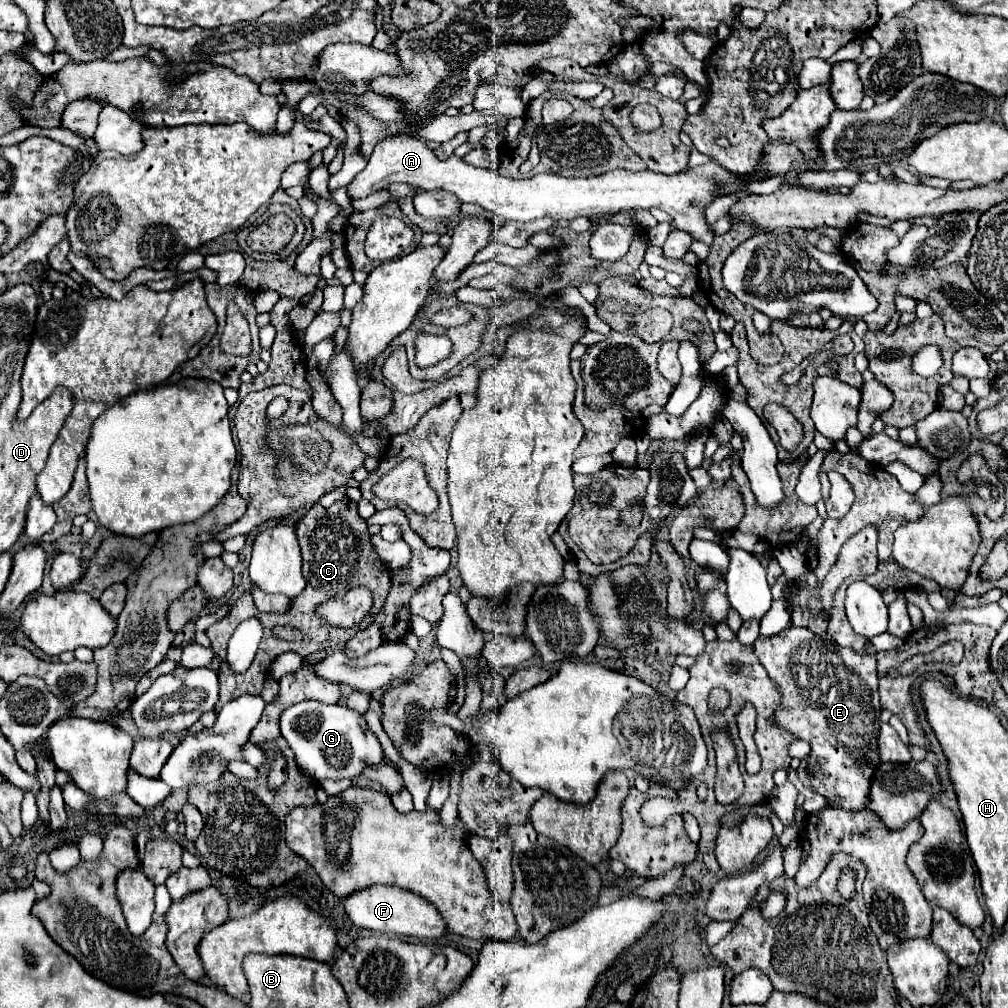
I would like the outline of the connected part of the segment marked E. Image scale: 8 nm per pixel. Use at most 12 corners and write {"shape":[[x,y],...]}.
{"shape":[[808,628],[760,636],[774,722],[808,780],[862,812],[880,766],[876,654]]}

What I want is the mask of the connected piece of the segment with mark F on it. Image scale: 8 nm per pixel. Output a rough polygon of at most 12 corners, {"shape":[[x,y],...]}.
{"shape":[[370,886],[344,898],[358,928],[442,938],[444,918],[422,896]]}

